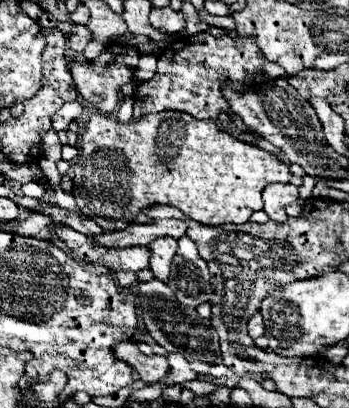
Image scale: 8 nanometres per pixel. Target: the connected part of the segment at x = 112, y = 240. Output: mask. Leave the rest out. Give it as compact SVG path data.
M152 219L142 225L128 225L124 231L100 233L92 237L92 243L108 249L124 249L124 247L146 247L158 237L174 237L180 239L186 235L184 221L178 219Z

